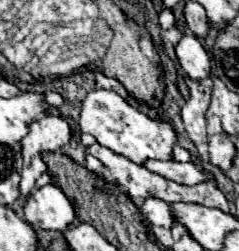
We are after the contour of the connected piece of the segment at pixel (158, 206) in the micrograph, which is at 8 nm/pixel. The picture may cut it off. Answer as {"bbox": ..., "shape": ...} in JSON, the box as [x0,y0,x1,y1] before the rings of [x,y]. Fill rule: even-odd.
{"bbox":[142,198,174,228],"shape":[[[146,198],[142,202],[142,212],[146,214],[146,218],[154,224],[154,226],[162,226],[162,228],[172,228],[174,224],[174,216],[170,212],[170,206],[164,200],[158,198]]]}

